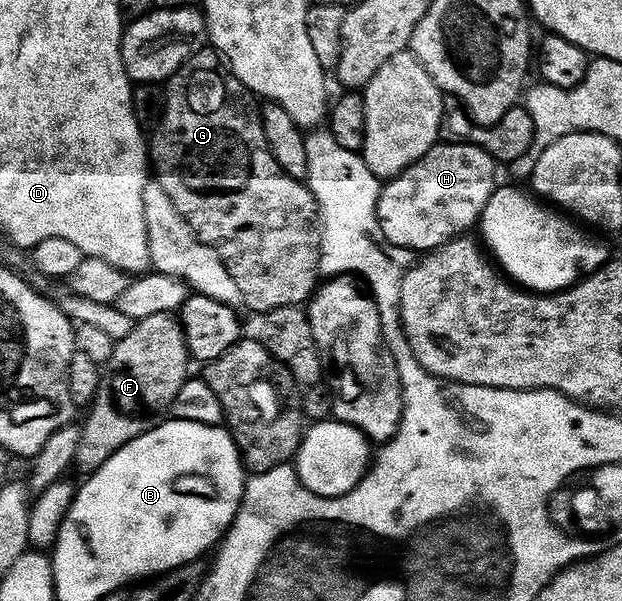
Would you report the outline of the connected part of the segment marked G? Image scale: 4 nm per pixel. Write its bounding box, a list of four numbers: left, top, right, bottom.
[149,46,321,314]

